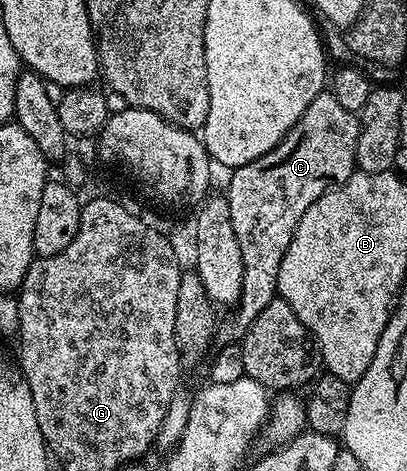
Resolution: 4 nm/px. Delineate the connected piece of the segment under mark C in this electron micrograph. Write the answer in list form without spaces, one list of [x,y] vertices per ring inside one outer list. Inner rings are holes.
[[[323,90],[303,110],[299,122],[287,130],[287,134],[263,158],[255,158],[255,162],[247,162],[243,166],[232,169],[229,180],[229,205],[231,206],[231,226],[235,226],[235,238],[239,238],[239,254],[243,258],[243,284],[233,316],[220,321],[215,333],[215,340],[221,346],[236,345],[245,336],[245,332],[259,318],[259,314],[267,306],[267,302],[278,299],[277,275],[279,262],[283,262],[283,254],[287,254],[287,246],[291,246],[291,238],[295,226],[299,226],[299,218],[327,190],[337,184],[347,182],[347,178],[357,168],[357,143],[361,121],[358,113],[343,110],[343,106],[332,92]]]

